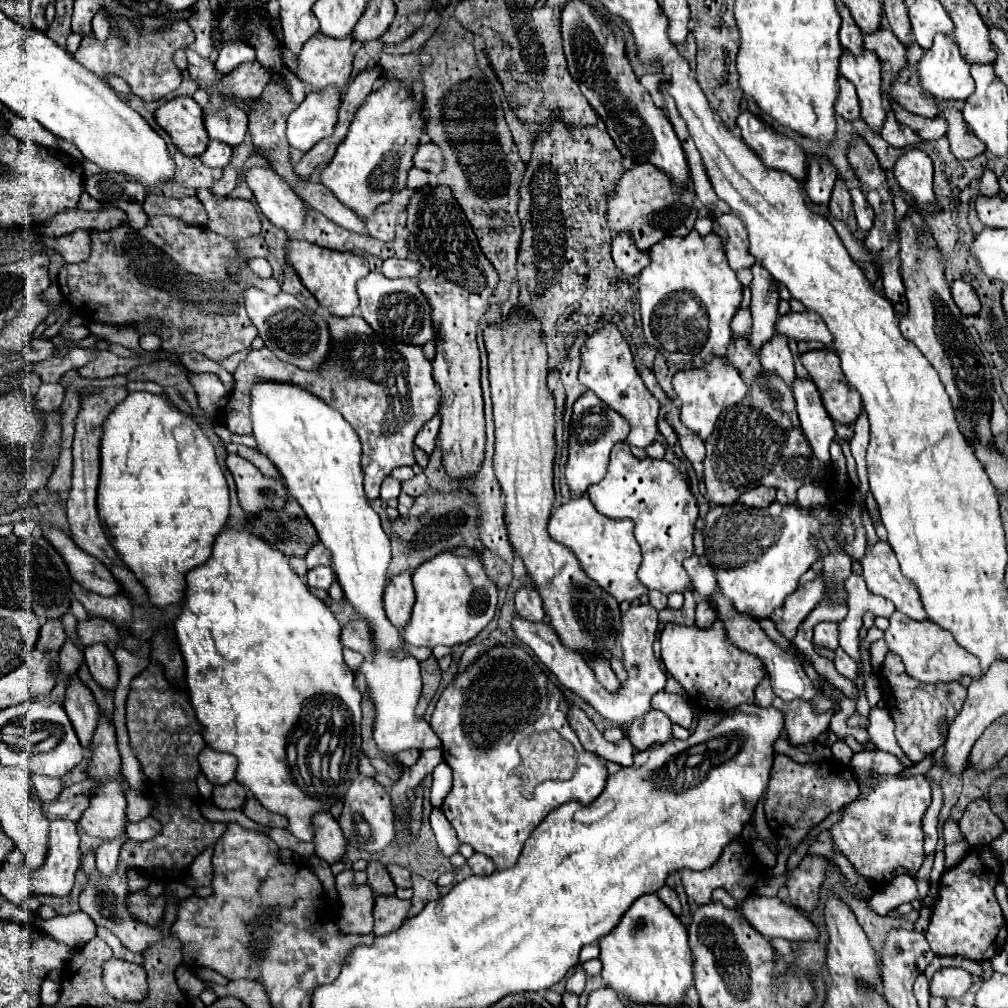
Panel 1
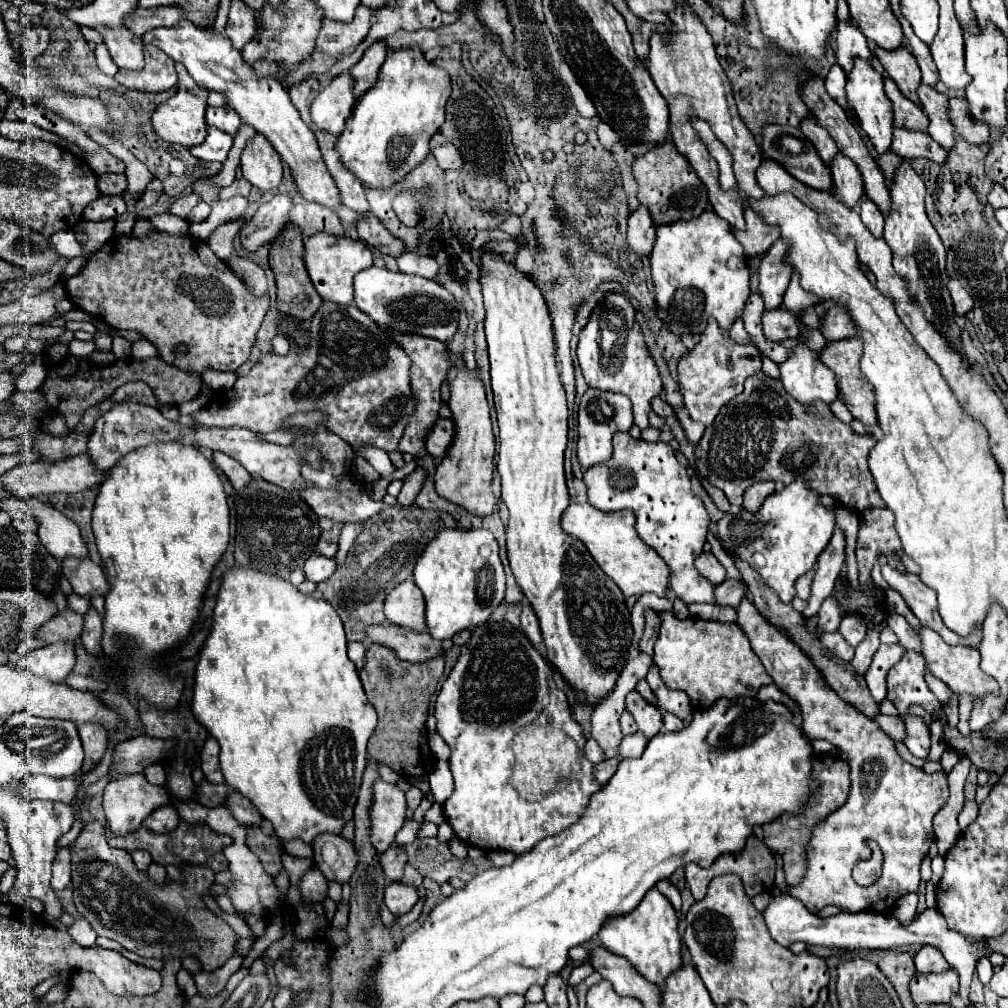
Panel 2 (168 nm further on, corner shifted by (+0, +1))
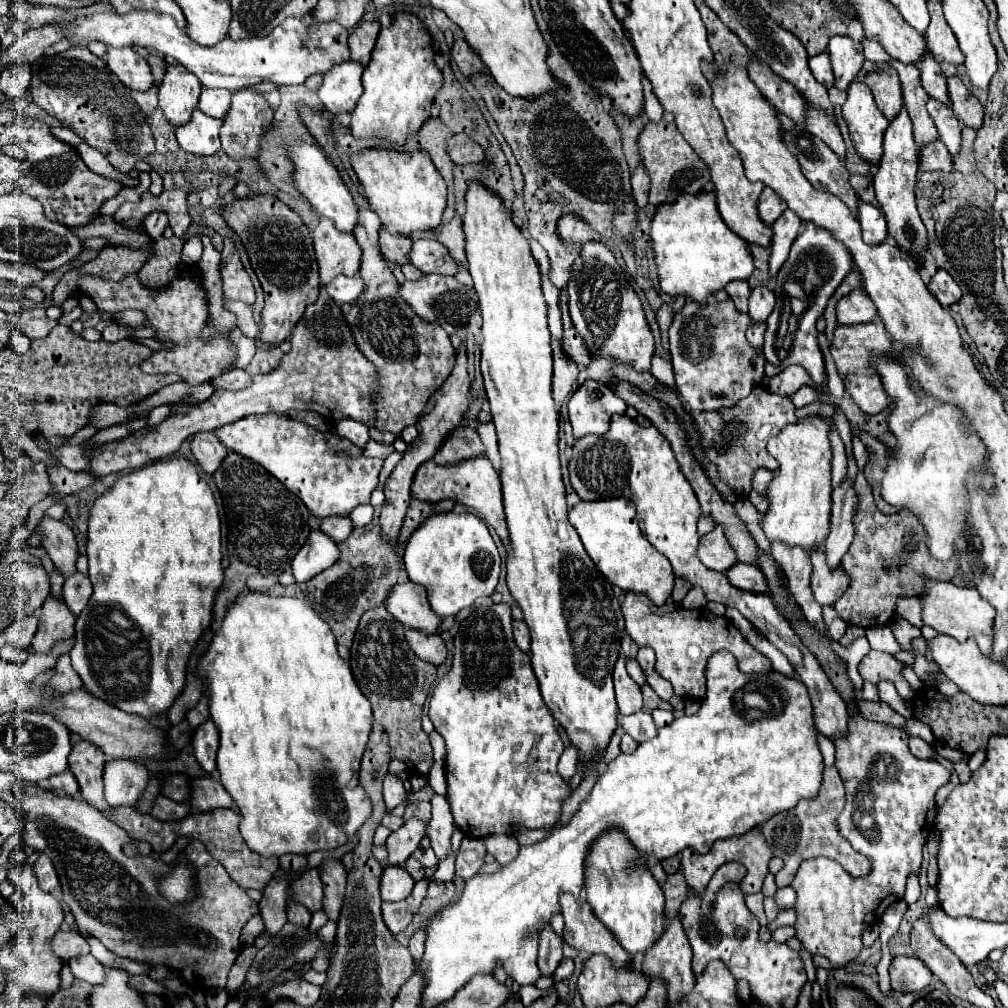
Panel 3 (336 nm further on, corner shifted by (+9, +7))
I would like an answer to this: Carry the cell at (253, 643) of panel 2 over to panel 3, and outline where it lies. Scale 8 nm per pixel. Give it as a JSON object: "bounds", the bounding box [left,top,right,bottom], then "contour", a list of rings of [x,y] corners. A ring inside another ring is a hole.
{"bounds":[198,593,372,857],"contour":[[[246,593],[238,595],[230,607],[228,613],[222,621],[220,631],[216,633],[214,641],[210,643],[206,655],[198,663],[198,679],[204,681],[204,695],[208,697],[208,711],[210,719],[216,723],[220,731],[220,749],[218,749],[218,771],[222,785],[228,789],[232,795],[234,803],[238,805],[242,813],[242,825],[240,833],[250,849],[260,851],[264,857],[280,857],[284,853],[300,853],[308,855],[312,851],[322,851],[322,849],[336,849],[344,845],[350,837],[354,837],[356,829],[368,819],[368,813],[372,811],[368,805],[368,799],[364,797],[364,789],[360,789],[358,783],[358,769],[360,769],[360,759],[364,753],[364,747],[368,743],[370,731],[372,731],[372,709],[368,705],[368,699],[360,693],[350,665],[338,655],[336,649],[336,637],[328,623],[312,609],[312,605],[304,599],[294,599],[294,597],[270,597],[264,593]]]}

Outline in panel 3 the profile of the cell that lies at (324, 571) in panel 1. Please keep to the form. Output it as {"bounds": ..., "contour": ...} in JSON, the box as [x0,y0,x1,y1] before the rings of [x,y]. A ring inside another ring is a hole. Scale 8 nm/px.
{"bounds":[292,531,338,583],"contour":[[[312,531],[306,545],[292,559],[292,573],[298,583],[308,581],[318,573],[322,573],[324,569],[328,569],[328,565],[332,565],[336,557],[338,557],[336,543],[328,541],[324,533]]]}

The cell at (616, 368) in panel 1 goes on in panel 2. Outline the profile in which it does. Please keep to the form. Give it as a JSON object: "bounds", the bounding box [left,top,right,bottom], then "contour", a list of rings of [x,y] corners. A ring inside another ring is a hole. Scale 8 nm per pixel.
{"bounds":[577,291,663,429],"contour":[[[611,291],[611,293],[605,293],[605,297],[597,303],[587,325],[579,333],[577,357],[589,387],[627,395],[633,403],[635,423],[641,429],[649,427],[647,415],[651,411],[651,399],[661,393],[663,385],[661,385],[661,375],[655,365],[655,359],[651,357],[645,345],[641,327],[635,321],[635,307],[625,295]]]}

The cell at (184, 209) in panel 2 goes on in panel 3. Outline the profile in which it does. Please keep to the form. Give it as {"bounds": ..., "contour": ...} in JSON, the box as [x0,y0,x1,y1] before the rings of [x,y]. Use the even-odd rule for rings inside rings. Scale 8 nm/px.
{"bounds":[142,211,168,239],"contour":[[[152,211],[152,213],[142,221],[142,225],[144,225],[146,233],[148,233],[152,239],[158,239],[158,237],[162,237],[162,233],[164,233],[166,221],[168,221],[168,213],[166,213],[166,211]]]}

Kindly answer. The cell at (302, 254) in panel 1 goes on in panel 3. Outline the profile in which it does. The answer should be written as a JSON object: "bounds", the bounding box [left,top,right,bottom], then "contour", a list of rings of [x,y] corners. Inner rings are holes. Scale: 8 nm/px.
{"bounds":[312,217,362,285],"contour":[[[322,217],[312,229],[312,241],[322,285],[328,285],[338,275],[356,275],[360,269],[362,249],[352,233],[336,229],[332,221]]]}

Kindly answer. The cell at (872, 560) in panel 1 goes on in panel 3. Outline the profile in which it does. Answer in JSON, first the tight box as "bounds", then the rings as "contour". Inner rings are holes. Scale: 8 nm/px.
{"bounds":[922,577,992,655],"contour":[[[922,577],[922,621],[936,629],[938,633],[946,633],[956,641],[964,643],[966,639],[974,639],[984,655],[988,655],[988,633],[992,633],[992,605],[984,603],[984,599],[976,593],[974,587],[958,587],[950,581],[934,581],[930,577]]]}

